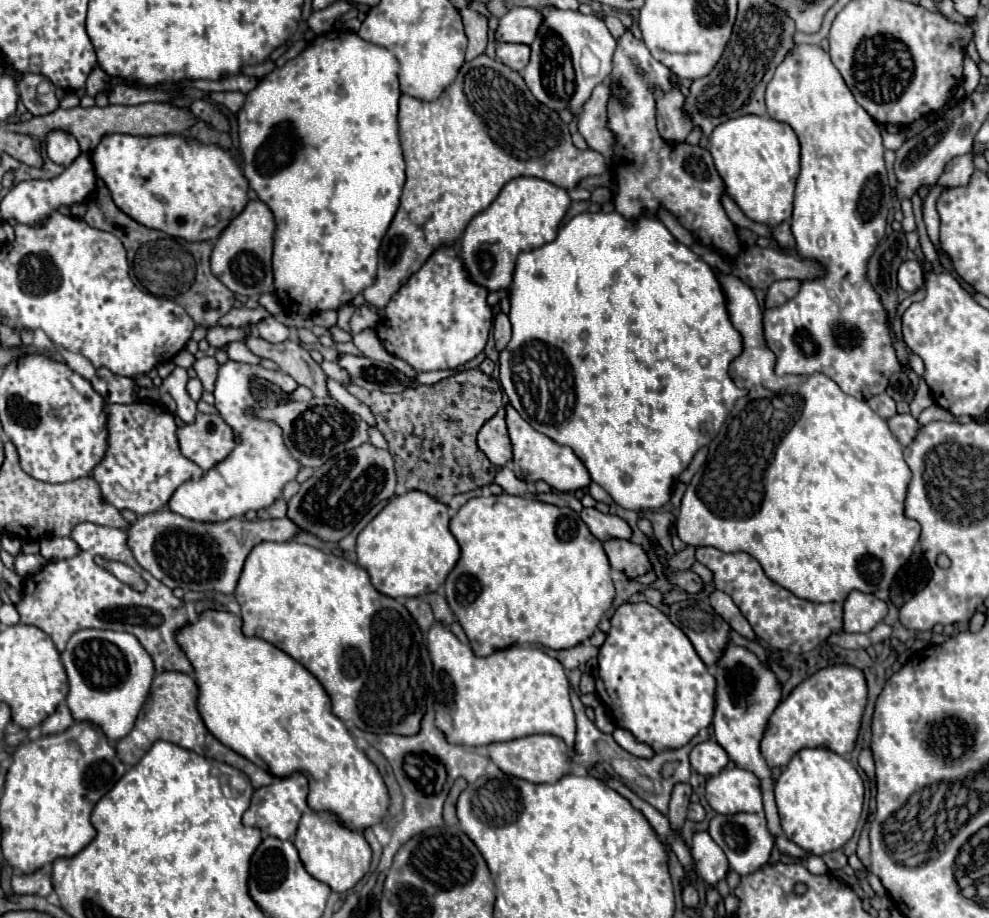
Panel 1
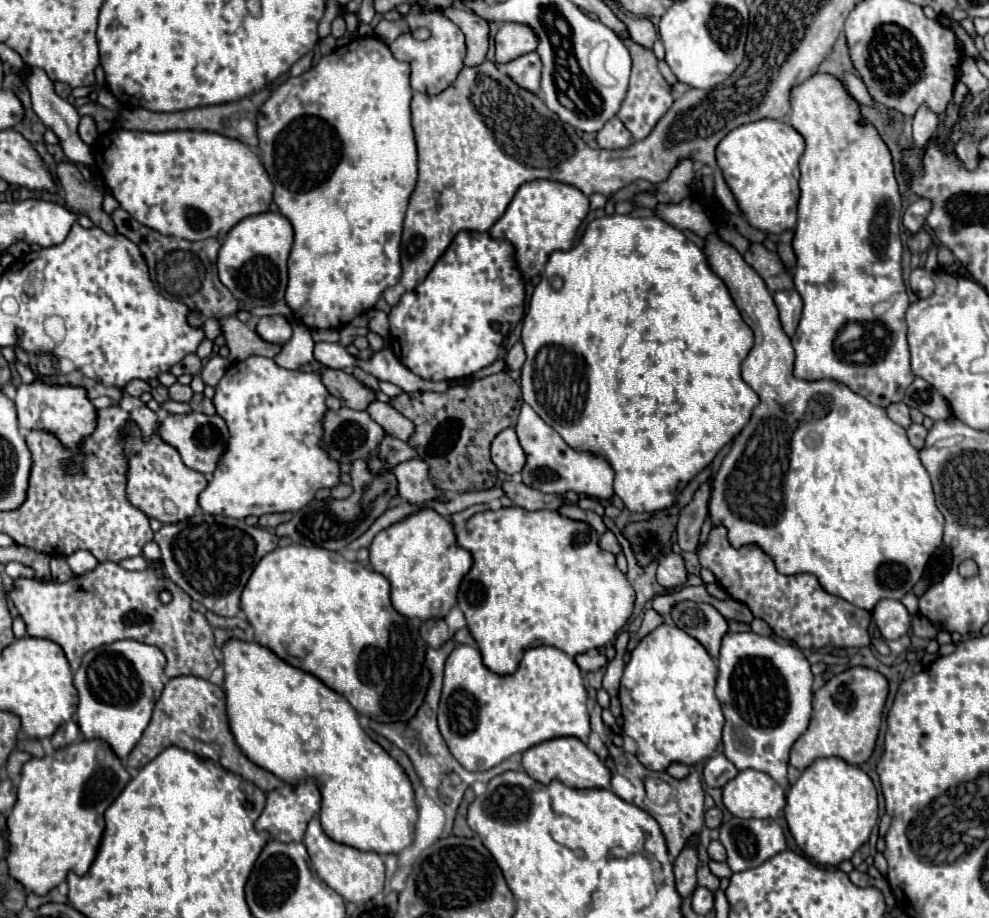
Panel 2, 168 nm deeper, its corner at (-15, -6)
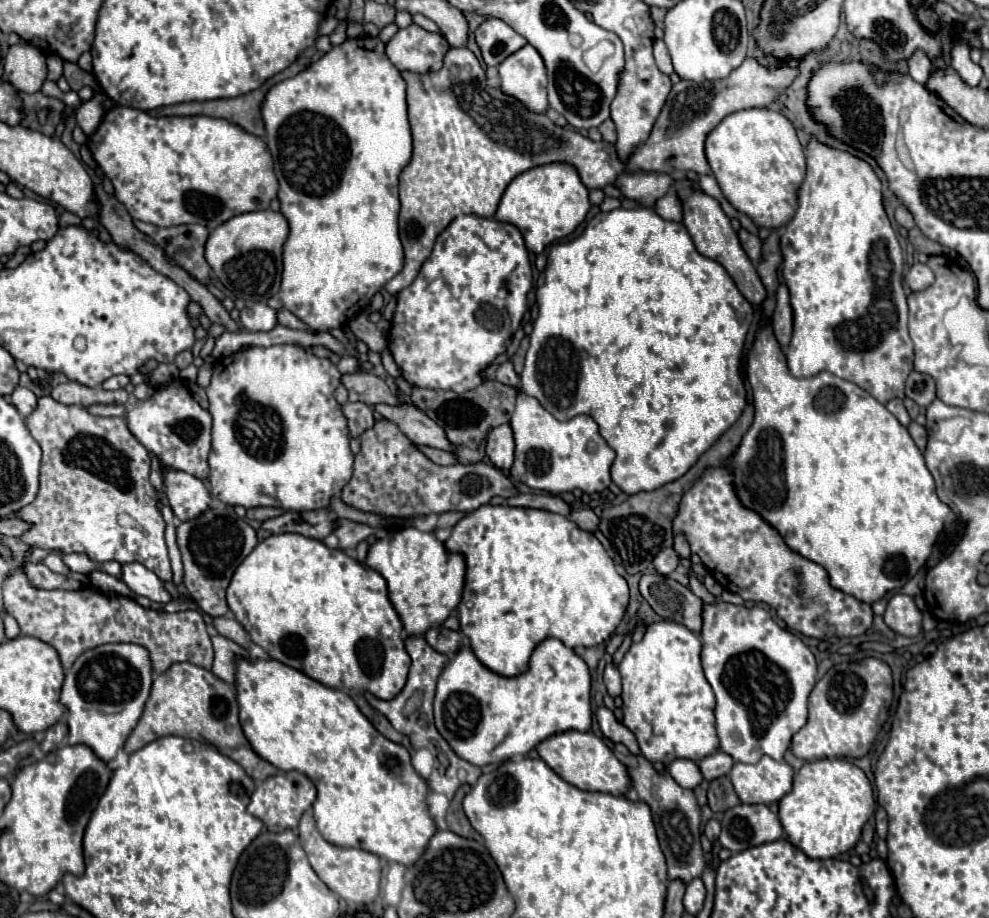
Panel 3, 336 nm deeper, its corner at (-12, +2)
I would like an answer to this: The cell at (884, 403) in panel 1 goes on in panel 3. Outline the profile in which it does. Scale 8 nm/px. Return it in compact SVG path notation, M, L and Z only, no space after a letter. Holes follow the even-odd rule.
M892 399L892 401L888 401L886 407L888 407L888 411L890 411L902 425L908 425L908 423L910 423L910 417L908 417L908 411L906 411L902 399Z

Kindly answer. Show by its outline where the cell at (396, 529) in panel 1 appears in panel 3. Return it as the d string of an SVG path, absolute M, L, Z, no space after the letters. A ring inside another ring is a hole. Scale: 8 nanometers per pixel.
M414 525L393 529L368 549L366 565L386 579L390 601L408 635L422 635L426 629L444 623L460 603L466 571L464 557L450 553L434 531L418 531Z

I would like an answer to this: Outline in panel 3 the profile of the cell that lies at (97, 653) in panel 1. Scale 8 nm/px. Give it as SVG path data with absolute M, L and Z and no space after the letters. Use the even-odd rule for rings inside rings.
M104 643L84 651L62 685L60 701L68 709L68 741L88 743L104 761L114 759L144 711L152 681L150 653L142 645Z

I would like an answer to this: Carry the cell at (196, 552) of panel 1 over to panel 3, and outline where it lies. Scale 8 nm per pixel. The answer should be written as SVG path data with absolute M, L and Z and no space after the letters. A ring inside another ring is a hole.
M232 507L208 509L196 519L182 521L176 527L176 541L184 565L182 583L186 585L190 597L194 597L198 607L210 617L226 615L230 611L226 603L226 589L230 585L230 579L236 567L258 543L254 527L250 527L244 519L238 519Z

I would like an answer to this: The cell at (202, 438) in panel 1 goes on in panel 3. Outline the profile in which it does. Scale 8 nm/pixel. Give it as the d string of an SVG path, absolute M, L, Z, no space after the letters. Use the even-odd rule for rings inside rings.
M172 381L168 385L162 385L154 391L152 399L138 401L136 407L126 413L126 421L128 429L136 435L136 439L148 451L156 453L164 467L186 471L206 481L212 415L192 399L182 381Z

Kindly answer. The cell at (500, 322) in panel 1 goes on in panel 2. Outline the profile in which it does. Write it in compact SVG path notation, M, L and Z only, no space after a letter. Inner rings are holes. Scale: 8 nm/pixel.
M517 341L517 343L507 351L505 361L507 361L507 369L509 369L509 371L519 371L519 369L523 367L523 363L525 363L525 351L523 351L523 343L521 343L521 341Z

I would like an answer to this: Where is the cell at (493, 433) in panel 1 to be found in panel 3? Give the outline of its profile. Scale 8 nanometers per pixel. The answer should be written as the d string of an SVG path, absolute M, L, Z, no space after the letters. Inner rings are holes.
M500 425L500 427L496 427L488 433L486 455L502 471L508 471L512 467L512 461L514 461L514 435L512 435L510 425Z

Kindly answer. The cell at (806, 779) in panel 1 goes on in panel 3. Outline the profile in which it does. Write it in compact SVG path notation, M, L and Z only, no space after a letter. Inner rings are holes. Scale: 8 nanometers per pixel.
M818 759L804 763L802 769L794 775L794 787L784 799L780 799L780 823L788 835L788 841L802 849L810 859L830 859L834 855L850 851L860 839L862 827L870 815L876 811L874 791L866 773L846 759Z

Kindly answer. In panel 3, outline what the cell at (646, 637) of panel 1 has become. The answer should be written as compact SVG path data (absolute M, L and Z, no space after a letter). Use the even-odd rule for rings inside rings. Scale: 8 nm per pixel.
M658 621L646 627L642 641L632 643L628 653L624 655L622 663L618 665L622 673L622 711L624 711L624 725L636 735L640 753L652 761L670 765L674 759L690 759L700 761L704 755L710 755L718 749L718 735L716 735L716 717L714 717L714 693L710 683L704 677L700 665L700 651L702 641L696 633L688 631L684 625L674 621Z

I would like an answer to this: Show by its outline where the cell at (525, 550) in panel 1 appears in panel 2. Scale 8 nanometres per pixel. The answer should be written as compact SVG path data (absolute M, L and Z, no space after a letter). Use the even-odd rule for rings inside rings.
M507 507L507 509L499 509L499 511L483 511L473 515L467 523L465 529L461 529L457 533L457 545L467 549L473 555L473 567L471 571L465 575L465 579L461 581L459 587L459 607L467 619L467 627L473 635L473 639L479 645L481 657L483 657L483 665L487 669L491 669L497 675L511 675L517 671L519 659L523 657L523 653L531 647L539 647L539 645L553 645L557 649L561 649L563 653L567 653L569 657L575 657L579 653L585 653L589 649L597 649L603 647L607 643L611 643L617 633L623 629L623 625L629 621L631 613L633 613L633 603L635 603L635 591L629 585L629 581L625 579L625 575L617 569L615 565L615 555L611 555L609 551L603 551L599 545L599 535L595 533L593 527L589 527L587 523L581 521L573 521L567 519L555 511L525 511L521 507Z

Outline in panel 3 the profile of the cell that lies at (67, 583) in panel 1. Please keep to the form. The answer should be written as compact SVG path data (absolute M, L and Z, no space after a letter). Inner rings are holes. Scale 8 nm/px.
M124 563L122 581L132 591L132 597L110 597L92 585L86 585L78 591L48 591L34 587L26 577L26 571L22 567L16 567L6 575L2 583L4 607L6 613L18 621L22 635L42 639L58 651L66 671L72 667L78 655L82 655L88 647L96 647L100 643L140 643L142 647L148 647L154 675L160 675L170 665L182 661L188 661L202 669L212 667L214 649L206 631L206 623L198 611L186 609L168 613L152 607L142 607L136 597L148 597L152 603L172 601L172 595L166 591L164 583L142 563Z

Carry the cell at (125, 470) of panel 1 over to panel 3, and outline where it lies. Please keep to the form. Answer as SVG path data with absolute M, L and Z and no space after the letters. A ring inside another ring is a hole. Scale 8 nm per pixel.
M166 469L164 489L166 489L168 503L180 521L194 519L196 515L200 515L200 511L208 509L210 491L202 479L190 473Z

